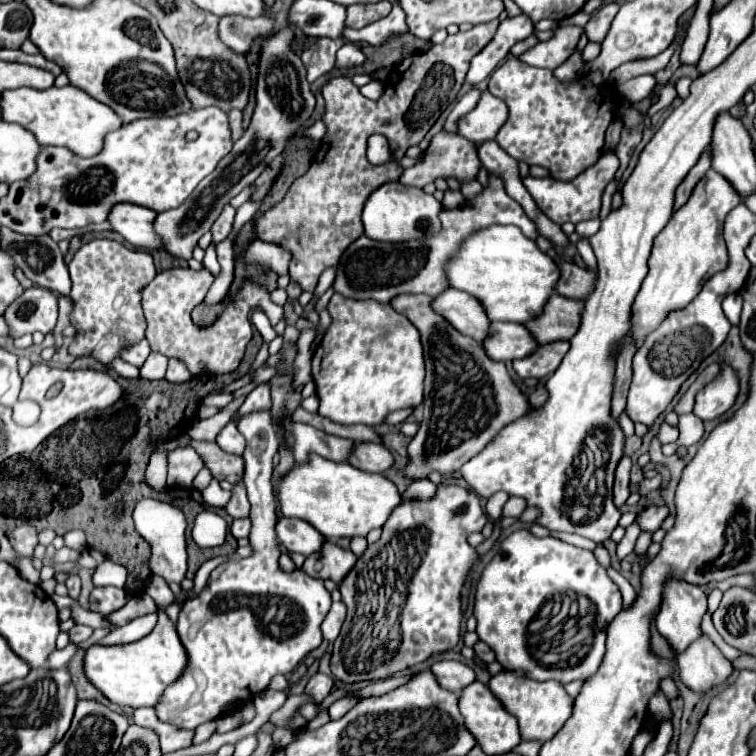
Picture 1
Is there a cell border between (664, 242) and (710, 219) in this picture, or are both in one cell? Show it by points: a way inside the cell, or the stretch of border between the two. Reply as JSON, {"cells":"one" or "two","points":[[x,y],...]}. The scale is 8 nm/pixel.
{"cells":"one","points":[[685,231]]}

